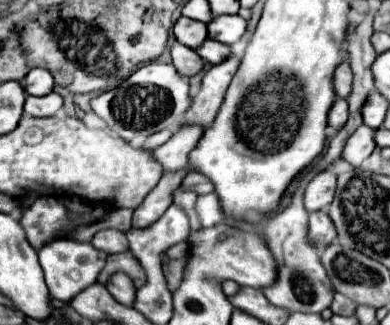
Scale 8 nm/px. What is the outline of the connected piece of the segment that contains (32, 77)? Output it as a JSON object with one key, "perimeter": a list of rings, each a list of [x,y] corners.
{"perimeter":[[[30,69],[22,81],[28,95],[48,95],[54,89],[54,77],[46,69]]]}

